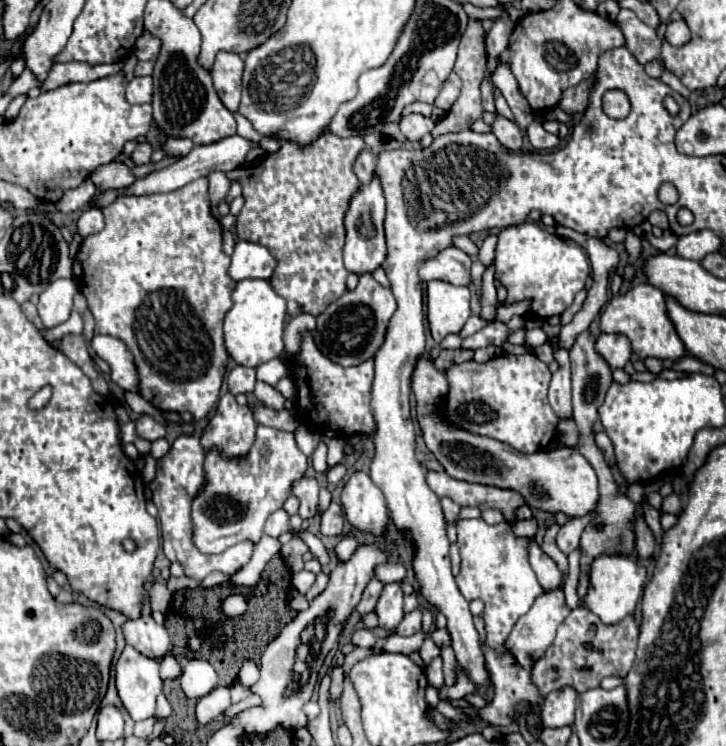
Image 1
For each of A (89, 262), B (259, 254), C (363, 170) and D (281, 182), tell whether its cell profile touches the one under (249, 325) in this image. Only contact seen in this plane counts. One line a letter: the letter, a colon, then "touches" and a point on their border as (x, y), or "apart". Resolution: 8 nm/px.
A: touches (222, 324)
B: touches (253, 278)
C: apart
D: touches (279, 295)

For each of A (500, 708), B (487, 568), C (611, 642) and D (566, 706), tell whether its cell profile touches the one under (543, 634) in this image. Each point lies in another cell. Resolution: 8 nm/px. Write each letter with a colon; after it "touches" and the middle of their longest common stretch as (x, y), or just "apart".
A: touches (523, 667)
B: touches (517, 622)
C: touches (551, 642)
D: apart

